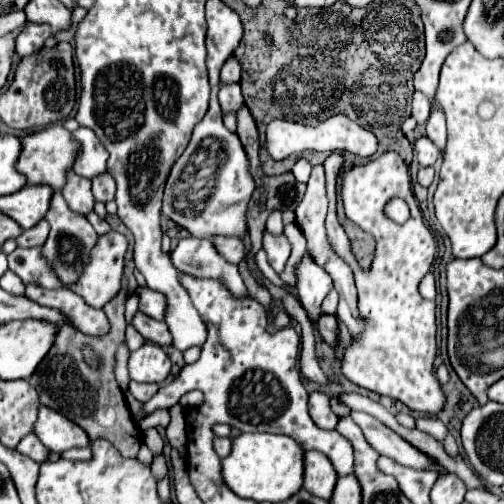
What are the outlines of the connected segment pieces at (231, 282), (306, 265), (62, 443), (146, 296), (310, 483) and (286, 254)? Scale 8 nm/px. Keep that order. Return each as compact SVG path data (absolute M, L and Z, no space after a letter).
M182 238L170 252L170 256L174 256L174 266L178 268L178 272L190 274L194 278L212 278L224 282L234 298L250 296L238 272L238 266L224 260L208 238Z
M306 254L304 260L298 264L298 294L300 304L314 326L322 316L320 306L330 290L332 290L332 278Z
M46 406L38 408L38 420L36 420L32 432L52 452L64 452L68 448L90 444L86 432L78 424L70 422L66 416L62 416L60 412L56 412L52 408L46 408Z
M136 288L138 300L140 300L140 312L154 320L164 320L164 310L166 310L166 298L160 292L154 292L150 288Z
M318 450L304 452L304 488L310 494L330 500L336 480L338 480L338 476L336 476L330 460L322 452L318 452Z
M264 230L264 250L268 252L270 266L277 274L281 273L290 258L290 242L286 240L286 236L274 236L268 230Z

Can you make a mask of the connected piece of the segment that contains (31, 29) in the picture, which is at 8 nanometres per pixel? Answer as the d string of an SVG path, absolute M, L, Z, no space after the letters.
M30 24L26 26L26 30L18 36L16 40L16 52L20 58L24 56L32 56L36 52L40 52L44 48L44 42L52 36L50 28L46 24Z

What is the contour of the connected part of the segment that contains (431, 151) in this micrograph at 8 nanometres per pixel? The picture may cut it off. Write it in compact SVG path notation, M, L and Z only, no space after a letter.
M420 136L414 148L416 148L416 158L420 166L434 166L438 162L438 148L428 136Z

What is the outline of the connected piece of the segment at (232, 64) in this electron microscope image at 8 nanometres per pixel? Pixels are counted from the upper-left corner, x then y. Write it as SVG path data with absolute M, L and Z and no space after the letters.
M228 58L228 62L224 64L222 68L222 74L220 74L220 82L222 84L236 84L240 82L240 64L232 58Z

